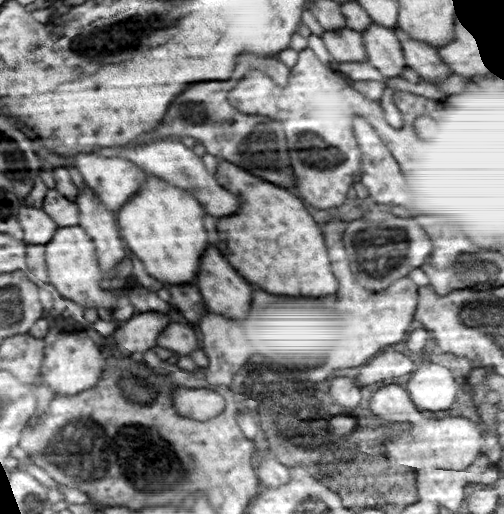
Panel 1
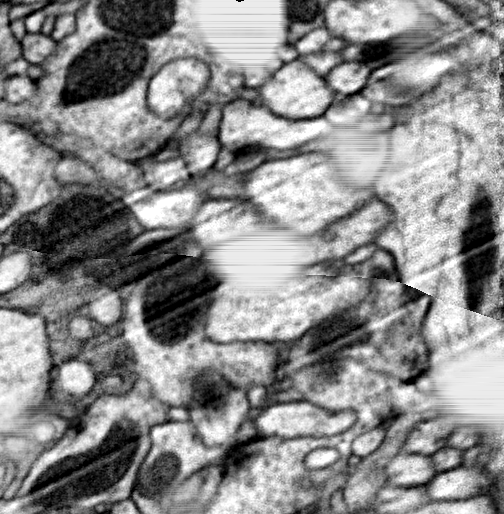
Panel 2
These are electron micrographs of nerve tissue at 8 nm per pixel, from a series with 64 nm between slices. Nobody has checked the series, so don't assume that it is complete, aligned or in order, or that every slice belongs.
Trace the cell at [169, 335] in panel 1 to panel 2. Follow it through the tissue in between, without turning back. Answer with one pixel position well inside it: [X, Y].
[174, 176]

